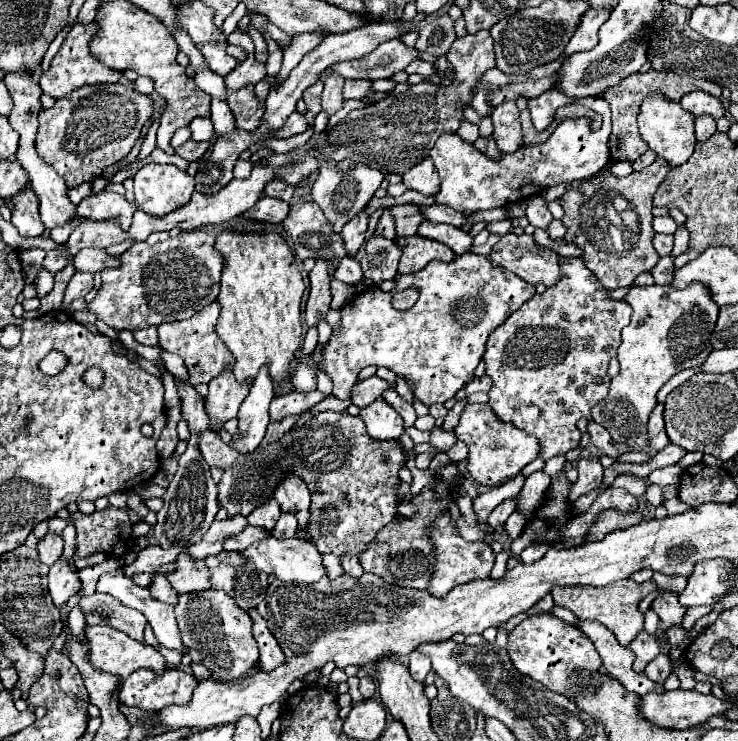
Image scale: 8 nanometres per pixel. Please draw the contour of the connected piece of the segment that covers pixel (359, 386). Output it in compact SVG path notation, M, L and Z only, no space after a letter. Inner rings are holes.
M371 376L367 380L359 380L353 388L351 388L351 404L359 406L359 408L365 408L369 406L371 402L375 402L377 398L381 398L383 390L387 390L389 384L377 376Z

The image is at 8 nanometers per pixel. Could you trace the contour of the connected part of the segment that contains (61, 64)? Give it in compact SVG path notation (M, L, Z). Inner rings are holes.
M91 22L87 26L75 24L69 30L67 38L61 44L61 50L51 60L49 70L45 70L43 76L39 78L39 86L41 86L41 90L45 94L49 94L53 98L63 98L69 92L73 92L73 90L77 90L81 86L87 86L87 84L113 84L113 82L119 82L121 72L117 72L117 70L101 64L95 56L91 56L91 52L89 52L89 40L93 40L95 34L97 34L97 22Z

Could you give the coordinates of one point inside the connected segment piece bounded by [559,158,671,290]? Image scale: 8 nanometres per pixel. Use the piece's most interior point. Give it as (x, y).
(616, 252)

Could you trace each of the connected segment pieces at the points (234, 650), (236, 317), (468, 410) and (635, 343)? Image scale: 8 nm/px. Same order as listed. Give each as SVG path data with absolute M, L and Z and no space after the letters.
M203 590L203 592L195 592L195 594L183 594L179 596L179 604L175 606L175 614L177 614L177 622L179 622L179 630L183 634L183 644L187 648L197 648L203 654L203 666L221 682L229 682L235 680L247 672L253 670L257 658L259 658L259 648L257 642L251 634L251 618L245 610L241 610L225 592L221 590Z
M223 232L217 236L217 250L225 256L225 268L223 268L223 276L221 276L221 292L219 292L219 298L217 302L221 304L221 316L219 316L219 324L217 324L217 334L219 338L225 342L225 346L235 354L235 366L233 366L233 374L237 378L237 382L245 382L245 380L255 380L257 372L261 366L269 366L269 376L275 384L275 396L283 396L283 394L289 394L293 390L293 382L291 382L291 374L289 374L289 368L291 368L291 362L297 354L297 350L301 348L303 340L301 336L305 334L303 326L301 326L301 314L299 314L299 306L301 306L301 298L303 298L303 292L305 292L305 284L303 284L303 276L301 276L301 268L297 264L297 258L293 256L291 248L287 246L285 238L281 234L275 234L275 232L269 232L269 234L235 234L235 232Z
M467 404L453 432L457 440L465 442L469 448L467 472L473 476L477 484L487 488L501 486L503 482L515 478L529 462L533 462L539 456L539 440L515 428L513 424L497 420L489 404Z
M691 284L685 290L675 290L671 286L631 286L629 292L623 298L631 308L633 308L633 316L629 326L623 330L623 342L619 346L619 364L621 370L619 374L611 380L609 384L609 394L605 396L605 400L601 400L601 404L597 404L597 408L593 408L593 420L599 422L603 428L607 428L607 432L611 434L613 442L617 444L625 444L631 446L635 450L647 450L649 448L649 434L647 434L647 420L651 410L657 404L657 392L659 388L677 372L685 370L685 368L693 368L699 366L707 360L711 348L711 332L715 328L717 322L717 314L719 314L719 306L711 300L711 294L707 292L707 288L703 284Z

